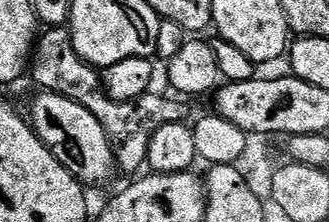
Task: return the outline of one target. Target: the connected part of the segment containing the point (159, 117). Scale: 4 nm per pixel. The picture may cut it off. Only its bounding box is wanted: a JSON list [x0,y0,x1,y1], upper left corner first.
[29,25,188,176]

